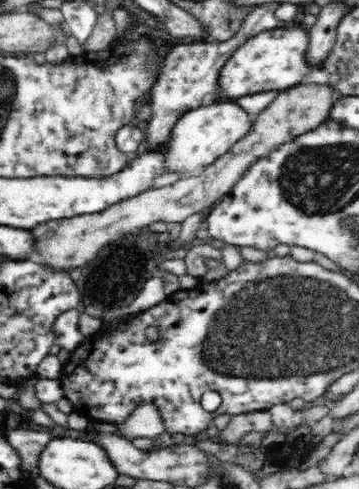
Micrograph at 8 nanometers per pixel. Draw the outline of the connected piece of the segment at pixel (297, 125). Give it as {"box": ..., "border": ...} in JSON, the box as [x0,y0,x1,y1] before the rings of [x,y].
{"box":[30,84,343,272],"border":[[[297,84],[291,89],[281,91],[254,119],[252,130],[198,175],[179,178],[176,182],[162,188],[151,188],[129,200],[110,205],[99,213],[53,220],[30,229],[36,245],[37,260],[45,267],[69,272],[71,269],[81,267],[87,261],[91,261],[91,257],[99,255],[99,251],[105,245],[109,245],[117,239],[123,239],[131,233],[137,233],[139,229],[155,223],[155,221],[181,223],[192,215],[203,212],[207,207],[212,207],[217,199],[228,194],[235,182],[239,181],[243,173],[259,157],[265,157],[273,149],[287,144],[295,137],[308,133],[325,123],[332,105],[341,98],[343,96],[329,84]]]}

